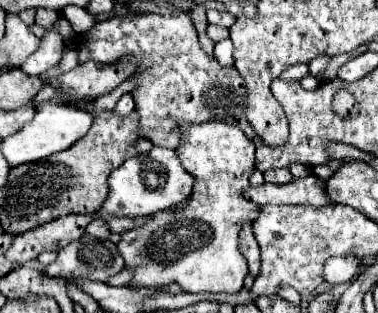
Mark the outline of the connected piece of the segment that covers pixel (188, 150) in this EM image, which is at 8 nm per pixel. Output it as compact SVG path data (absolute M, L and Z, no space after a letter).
M208 121L200 125L180 125L180 145L176 147L184 169L194 177L194 189L188 205L178 209L166 209L154 213L144 225L122 233L117 249L132 271L130 287L164 289L172 283L180 285L184 293L236 293L244 287L248 263L238 249L238 233L242 223L254 221L260 207L242 197L242 191L250 187L248 177L254 171L254 143L234 125L220 121Z

